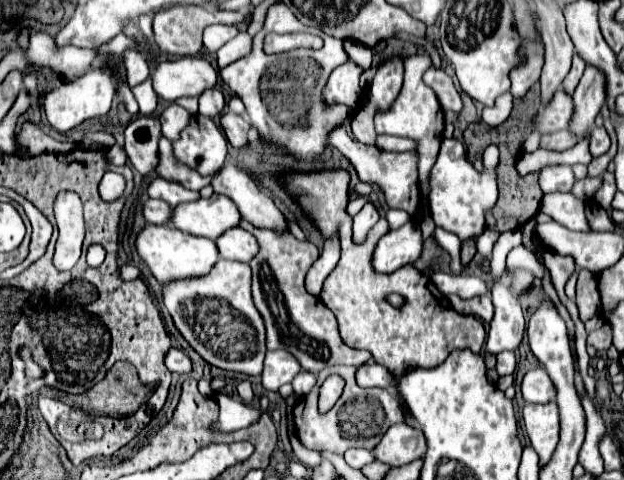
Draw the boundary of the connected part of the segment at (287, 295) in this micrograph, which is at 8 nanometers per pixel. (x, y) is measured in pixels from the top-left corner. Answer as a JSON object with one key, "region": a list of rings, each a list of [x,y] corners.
{"region":[[[243,221],[243,229],[253,231],[261,245],[259,255],[255,257],[255,261],[251,261],[251,269],[253,269],[253,299],[255,299],[259,313],[263,315],[265,327],[267,327],[267,349],[269,351],[275,351],[275,349],[289,351],[301,363],[301,367],[311,373],[319,373],[321,369],[331,367],[331,365],[363,365],[363,363],[367,363],[371,359],[371,353],[347,347],[337,333],[335,315],[323,305],[323,301],[319,301],[319,297],[311,295],[305,289],[305,275],[311,269],[311,265],[317,261],[319,249],[309,241],[297,241],[291,233],[277,235],[267,229],[255,229],[247,221]]]}

